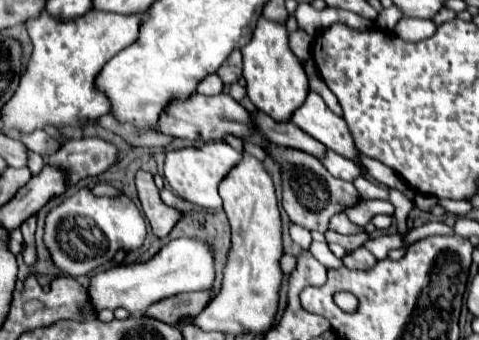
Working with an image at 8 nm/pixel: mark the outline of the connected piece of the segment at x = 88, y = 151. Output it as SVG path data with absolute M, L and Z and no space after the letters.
M79 138L69 140L59 152L47 158L47 164L57 164L69 172L69 184L73 186L85 176L97 176L105 172L117 156L117 148L101 138Z

